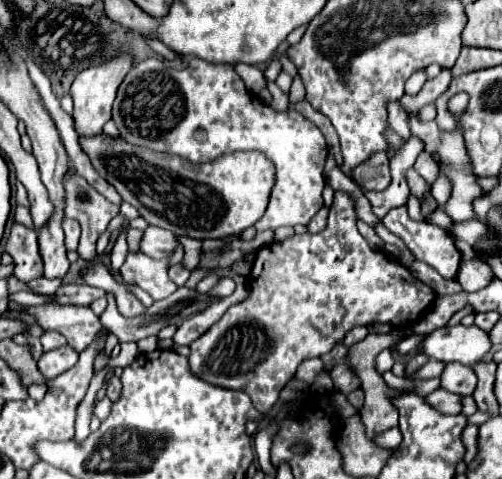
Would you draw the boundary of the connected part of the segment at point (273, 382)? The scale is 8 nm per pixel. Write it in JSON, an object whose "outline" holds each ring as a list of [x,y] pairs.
{"outline":[[[337,191],[329,211],[329,223],[321,233],[293,235],[291,239],[263,247],[257,253],[251,271],[249,299],[229,307],[205,335],[189,345],[191,373],[223,389],[241,389],[249,393],[253,405],[259,411],[271,411],[279,399],[281,389],[295,375],[299,363],[329,353],[331,347],[337,345],[349,329],[377,321],[395,327],[413,323],[429,307],[437,293],[399,261],[393,261],[385,257],[385,253],[371,249],[357,231],[355,223],[357,215],[351,197]]]}

